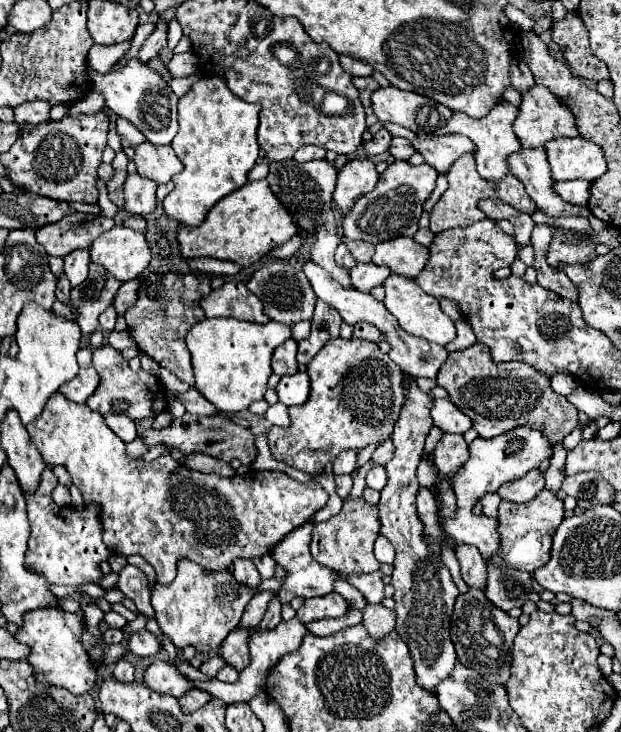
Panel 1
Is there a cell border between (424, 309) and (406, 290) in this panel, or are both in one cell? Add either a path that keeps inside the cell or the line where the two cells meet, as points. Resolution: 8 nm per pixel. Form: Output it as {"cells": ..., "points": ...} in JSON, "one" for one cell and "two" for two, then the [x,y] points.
{"cells":"one","points":[[411,304]]}

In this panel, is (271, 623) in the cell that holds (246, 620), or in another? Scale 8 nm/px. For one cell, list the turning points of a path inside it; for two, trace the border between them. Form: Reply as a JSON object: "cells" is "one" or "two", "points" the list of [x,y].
{"cells":"two","points":[[255,630],[255,627],[261,622],[261,619],[263,619],[263,617],[265,616],[270,600],[273,600],[274,596],[278,596]]}

